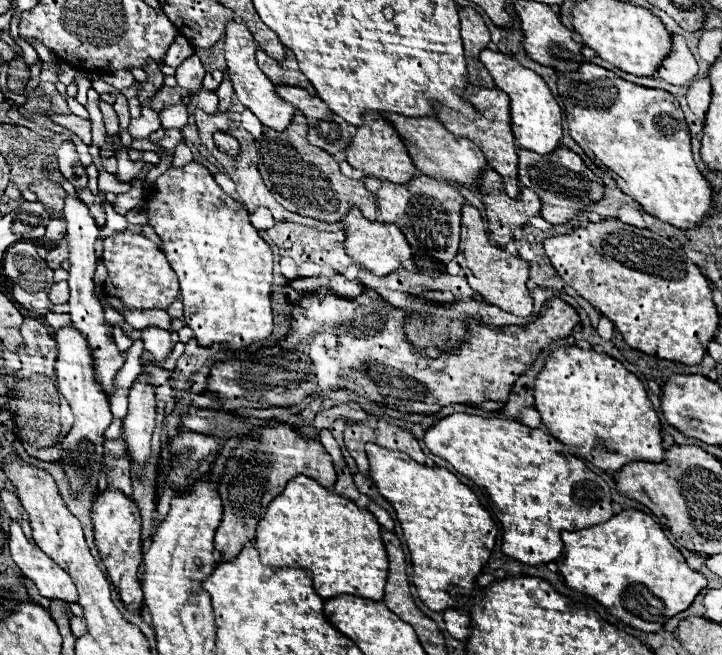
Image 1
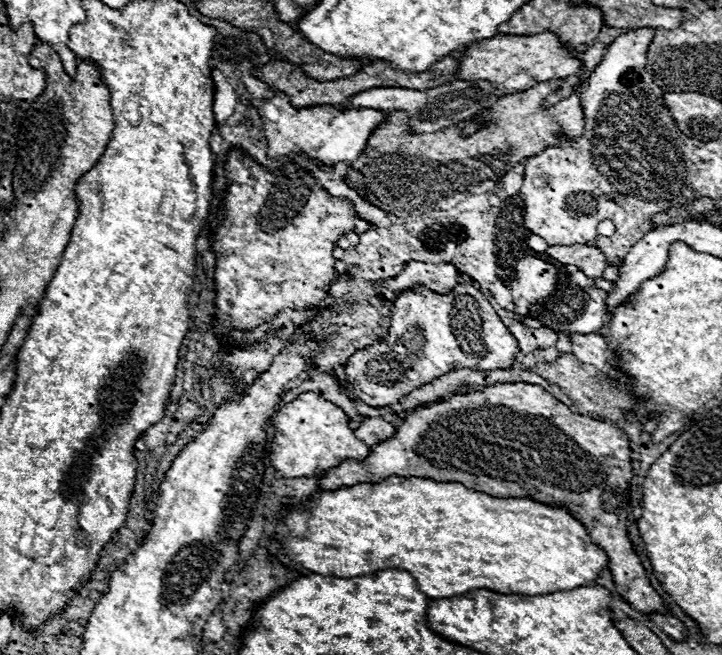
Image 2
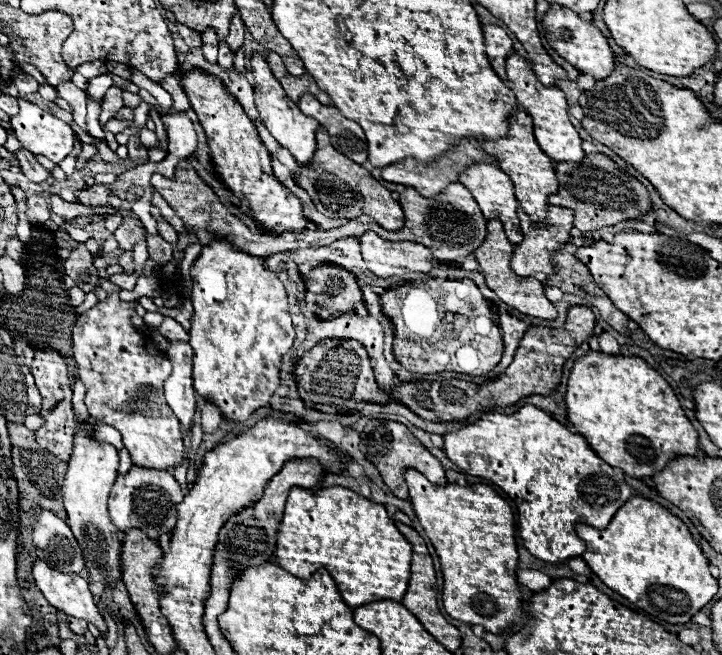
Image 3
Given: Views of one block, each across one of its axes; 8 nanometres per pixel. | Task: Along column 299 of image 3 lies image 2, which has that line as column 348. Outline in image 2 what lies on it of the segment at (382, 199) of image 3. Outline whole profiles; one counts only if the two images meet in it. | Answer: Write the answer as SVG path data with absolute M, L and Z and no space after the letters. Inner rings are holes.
M546 80L526 92L498 98L492 106L470 118L482 120L482 128L470 136L462 136L462 126L466 126L466 122L430 134L414 134L406 112L392 112L386 122L374 130L364 152L350 164L350 178L346 176L346 182L364 200L396 216L450 210L460 204L460 194L466 194L466 190L472 192L484 180L498 182L498 178L512 170L522 158L530 158L546 146L560 144L562 136L582 136L584 112L580 104L580 88L550 108L542 106L546 96L560 86L562 80Z

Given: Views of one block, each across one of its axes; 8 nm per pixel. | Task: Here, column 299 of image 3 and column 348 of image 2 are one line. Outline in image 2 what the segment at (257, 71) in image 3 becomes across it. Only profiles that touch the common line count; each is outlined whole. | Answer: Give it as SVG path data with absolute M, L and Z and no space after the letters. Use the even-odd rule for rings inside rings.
M276 92L270 100L280 110L276 122L264 118L264 132L268 136L268 156L274 160L276 156L288 156L290 152L304 152L310 158L318 158L324 164L336 162L352 162L356 160L366 144L370 134L386 120L388 112L372 110L372 108L344 108L344 106L308 106L294 108L284 92Z

